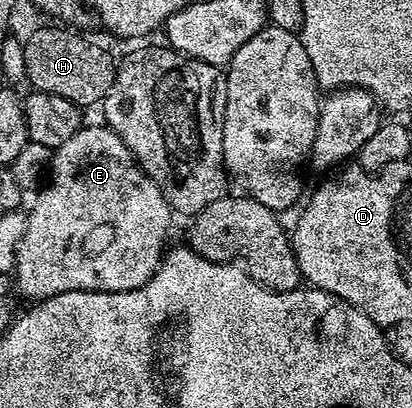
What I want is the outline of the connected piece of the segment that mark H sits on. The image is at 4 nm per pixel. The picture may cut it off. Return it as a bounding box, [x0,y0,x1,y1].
[22,27,116,106]

